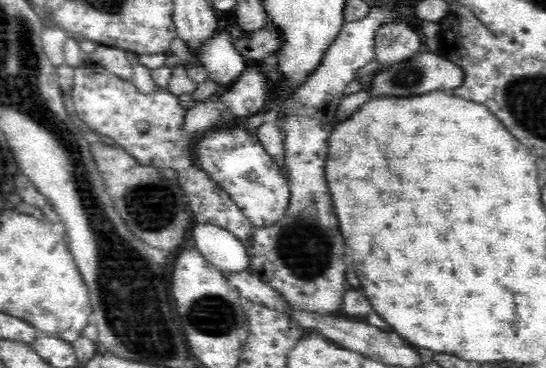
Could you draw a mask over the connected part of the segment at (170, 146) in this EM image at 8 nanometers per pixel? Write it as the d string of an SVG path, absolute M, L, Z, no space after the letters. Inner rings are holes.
M91 63L73 68L69 95L75 104L78 118L94 132L108 135L116 141L117 145L122 146L144 165L156 167L159 170L171 167L177 172L176 179L181 184L182 191L191 199L189 210L196 217L196 224L218 225L231 231L238 239L249 242L255 227L244 217L242 210L236 205L230 194L199 165L196 150L200 137L195 134L198 131L189 131L185 127L187 111L179 104L177 96L166 90L152 95L141 94L133 83L126 82L106 70L100 70Z

